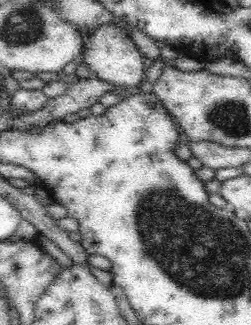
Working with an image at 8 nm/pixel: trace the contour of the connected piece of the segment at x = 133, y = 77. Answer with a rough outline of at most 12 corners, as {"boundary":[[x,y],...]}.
{"boundary":[[122,29],[90,34],[82,61],[119,89],[140,88],[144,56]]}

